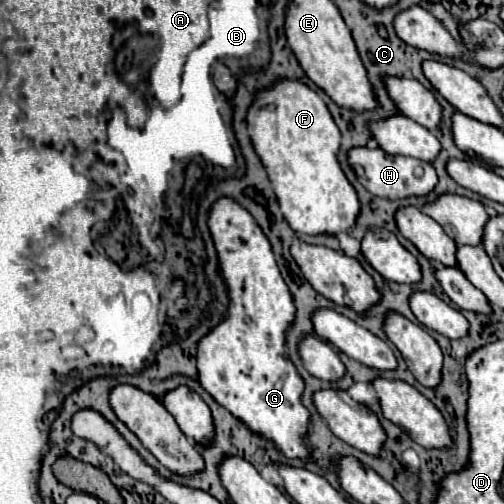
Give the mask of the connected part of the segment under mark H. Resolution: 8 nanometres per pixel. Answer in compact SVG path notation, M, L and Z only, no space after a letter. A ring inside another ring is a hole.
M357 147L349 151L349 163L357 173L357 179L363 183L363 187L373 193L375 197L385 199L405 199L405 197L425 197L429 195L437 185L437 173L431 163L415 159L415 157L401 157L401 155L389 155L383 149L371 149L371 147Z

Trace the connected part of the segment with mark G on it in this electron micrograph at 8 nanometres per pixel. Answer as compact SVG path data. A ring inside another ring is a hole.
M219 199L211 209L209 229L219 255L221 275L229 287L231 305L225 321L217 325L199 343L199 355L197 355L199 383L219 405L223 405L231 415L243 421L253 433L273 443L287 459L307 461L311 455L311 445L307 443L307 433L311 429L311 413L301 403L305 381L297 373L293 361L289 359L287 339L285 339L287 329L295 321L293 295L279 273L267 237L263 235L261 227L255 223L255 219L247 209L237 205L233 199Z

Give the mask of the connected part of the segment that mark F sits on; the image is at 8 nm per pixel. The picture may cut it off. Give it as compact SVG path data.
M281 81L259 93L247 115L247 131L269 173L281 213L293 231L337 237L355 225L359 197L337 159L341 147L339 127L313 89L301 81Z

